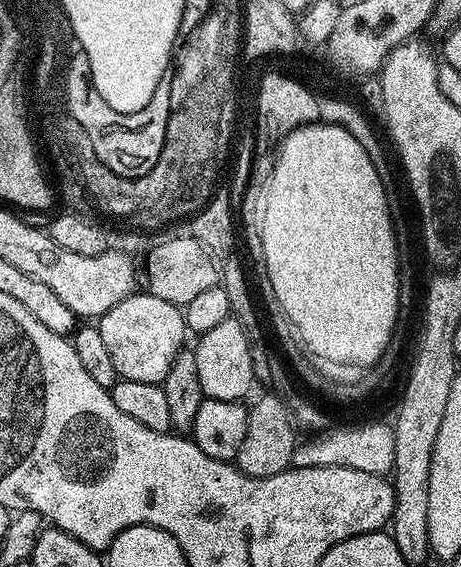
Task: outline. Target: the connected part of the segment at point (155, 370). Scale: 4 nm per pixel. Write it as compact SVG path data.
M146 290L124 298L116 306L112 306L112 310L100 317L96 327L100 330L100 338L104 338L104 346L108 346L108 354L112 354L112 366L116 366L119 377L132 382L161 384L166 379L168 370L172 370L172 362L179 352L183 351L185 344L182 343L186 336L188 337L183 309L172 302L164 302L164 298L150 295Z

